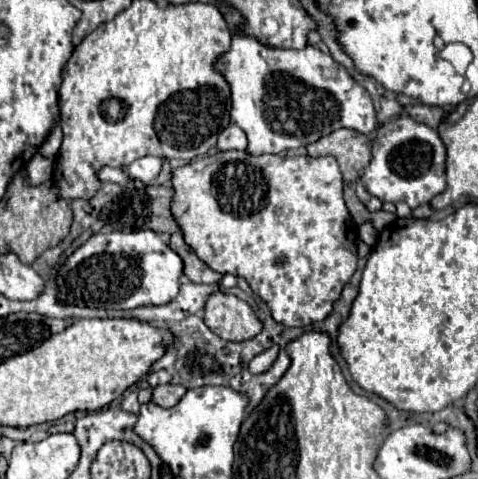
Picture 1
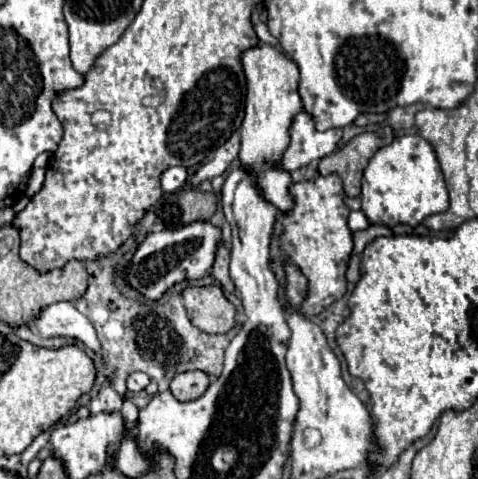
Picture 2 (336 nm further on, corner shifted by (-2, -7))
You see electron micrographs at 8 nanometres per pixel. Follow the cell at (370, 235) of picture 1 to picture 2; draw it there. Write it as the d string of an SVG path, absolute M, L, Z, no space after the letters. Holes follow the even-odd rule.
M352 212L350 214L350 220L348 220L348 228L352 230L352 232L358 232L358 230L366 230L370 224L368 224L368 220L366 220L366 216L362 214L362 212Z

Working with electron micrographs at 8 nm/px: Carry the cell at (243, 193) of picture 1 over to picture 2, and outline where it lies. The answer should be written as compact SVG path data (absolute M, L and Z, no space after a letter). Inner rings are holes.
M336 174L316 176L312 180L296 182L290 186L290 194L296 200L292 212L286 216L278 216L274 224L272 246L270 246L272 270L280 280L282 302L286 302L284 268L282 268L284 256L288 262L296 264L304 272L310 286L308 286L308 296L300 306L300 312L306 316L316 316L326 306L334 304L346 294L346 268L352 252L352 232L348 228L350 208L344 204L342 180Z

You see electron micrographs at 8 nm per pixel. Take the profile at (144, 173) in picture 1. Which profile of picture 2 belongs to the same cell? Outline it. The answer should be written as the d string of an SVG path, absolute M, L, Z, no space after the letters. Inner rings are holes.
M172 166L162 174L162 190L164 192L176 192L180 190L188 180L188 172L184 166Z

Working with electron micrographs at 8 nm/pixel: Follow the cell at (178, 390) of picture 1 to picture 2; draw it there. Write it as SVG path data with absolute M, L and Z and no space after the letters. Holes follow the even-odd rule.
M184 372L184 374L178 374L172 384L170 384L170 390L172 394L176 396L176 400L180 402L188 402L188 400L196 400L200 398L206 388L210 386L210 376L206 372Z

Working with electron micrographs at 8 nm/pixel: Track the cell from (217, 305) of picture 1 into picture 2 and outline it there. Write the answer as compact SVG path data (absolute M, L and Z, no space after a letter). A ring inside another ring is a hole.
M186 286L182 292L186 312L196 328L208 334L224 334L234 326L236 308L226 300L222 288L212 286Z

